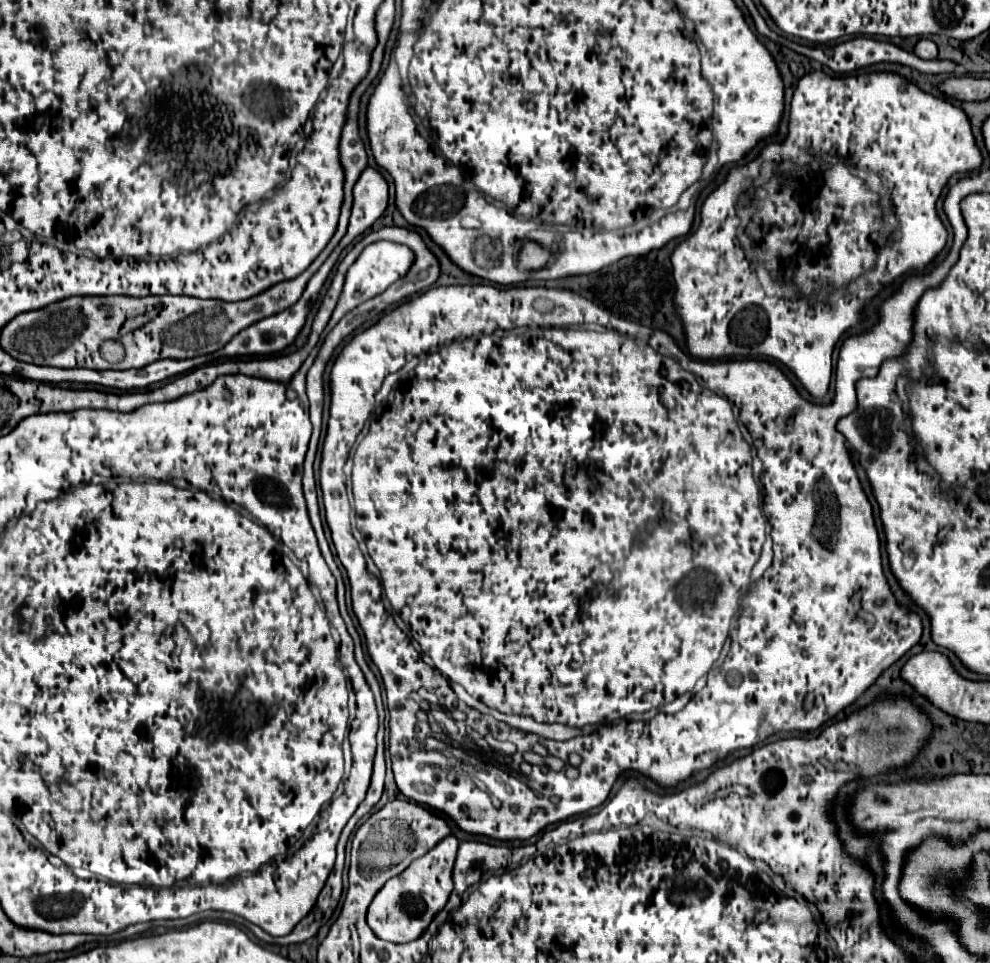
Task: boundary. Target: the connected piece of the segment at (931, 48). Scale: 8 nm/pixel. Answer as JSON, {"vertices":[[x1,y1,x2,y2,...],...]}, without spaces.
{"vertices":[[923,38,915,46,915,54,923,60,933,60,933,58,937,58,937,44,929,38]]}

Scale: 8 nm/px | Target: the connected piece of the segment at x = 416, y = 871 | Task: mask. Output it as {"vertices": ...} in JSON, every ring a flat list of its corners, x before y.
{"vertices":[[453,834,445,836,425,856,417,858,401,874,387,880,385,886,375,894,367,910,367,924,381,940,397,944,411,942,429,926,433,916,443,910,453,890,453,864,457,856,457,844,459,842]]}

